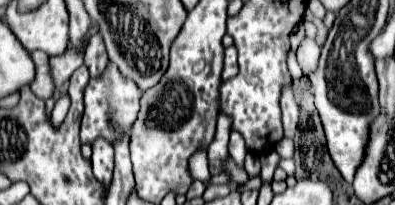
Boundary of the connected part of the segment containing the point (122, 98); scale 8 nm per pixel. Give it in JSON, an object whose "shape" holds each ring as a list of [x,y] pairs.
{"shape":[[[109,63],[107,71],[99,79],[91,79],[85,89],[85,113],[83,113],[83,121],[81,121],[81,141],[83,143],[95,141],[99,135],[113,141],[117,137],[117,133],[109,125],[109,119],[113,119],[113,123],[119,125],[123,131],[129,131],[129,127],[133,125],[133,121],[137,117],[139,99],[141,99],[141,91],[137,89],[137,85],[133,85],[133,81],[127,81],[125,77],[121,77],[121,73],[117,73],[117,67],[113,63]]]}

